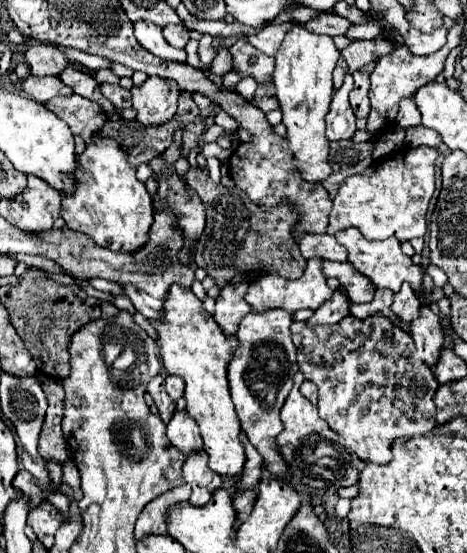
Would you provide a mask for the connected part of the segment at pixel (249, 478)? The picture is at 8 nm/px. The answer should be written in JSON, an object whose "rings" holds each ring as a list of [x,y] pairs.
{"rings":[[[241,431],[241,441],[245,445],[245,467],[239,475],[239,479],[233,483],[235,493],[233,493],[233,507],[237,511],[237,521],[235,521],[235,529],[243,523],[243,519],[247,519],[247,515],[251,515],[251,509],[257,501],[257,485],[261,481],[263,475],[263,457],[259,455],[259,451],[251,445],[251,441],[247,441],[247,435]]]}

